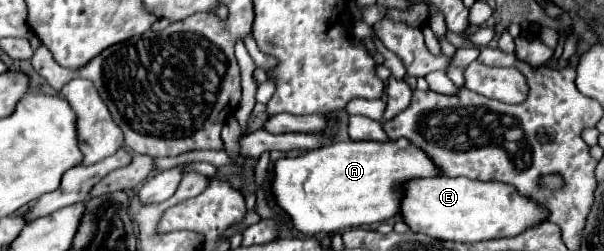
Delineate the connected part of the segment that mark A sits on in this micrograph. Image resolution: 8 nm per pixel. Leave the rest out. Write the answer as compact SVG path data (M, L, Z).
M407 139L387 141L387 143L337 141L321 149L305 151L295 159L289 157L277 159L271 175L271 193L275 203L289 215L293 229L299 231L301 235L335 233L341 229L353 229L353 227L387 221L389 217L399 213L401 195L395 191L395 185L415 177L433 177L433 175L439 175L437 169L433 167L433 161L423 151L417 151L417 147L413 147Z

